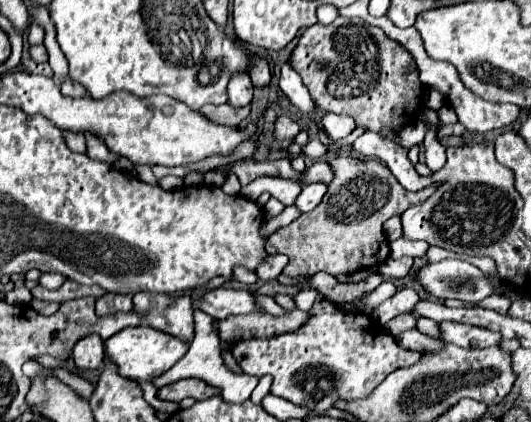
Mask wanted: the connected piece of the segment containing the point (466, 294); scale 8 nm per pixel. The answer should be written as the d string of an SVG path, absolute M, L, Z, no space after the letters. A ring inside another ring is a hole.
M463 260L427 262L417 268L415 274L421 288L437 300L453 298L475 304L495 294L495 286L491 284L489 276Z

